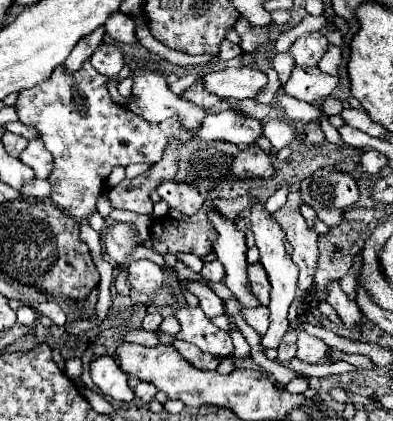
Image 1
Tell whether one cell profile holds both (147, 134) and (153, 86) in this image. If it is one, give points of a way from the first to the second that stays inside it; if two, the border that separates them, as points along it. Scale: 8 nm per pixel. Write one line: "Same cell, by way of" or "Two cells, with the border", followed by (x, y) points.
Two cells, with the border (127, 105), (136, 115), (143, 117), (152, 125), (159, 125), (164, 121), (176, 119), (181, 128), (184, 128), (185, 132), (190, 134), (190, 137)

